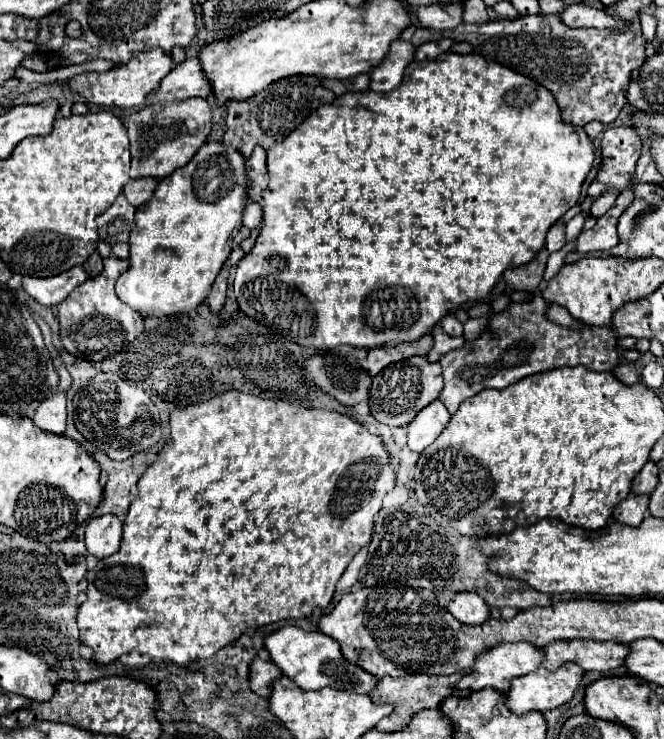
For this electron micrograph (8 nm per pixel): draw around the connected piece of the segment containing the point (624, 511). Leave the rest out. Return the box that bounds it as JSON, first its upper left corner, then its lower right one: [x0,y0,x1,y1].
[612,495,648,525]

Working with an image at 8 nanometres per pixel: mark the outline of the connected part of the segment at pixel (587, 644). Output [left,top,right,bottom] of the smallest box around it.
[542,641,628,671]

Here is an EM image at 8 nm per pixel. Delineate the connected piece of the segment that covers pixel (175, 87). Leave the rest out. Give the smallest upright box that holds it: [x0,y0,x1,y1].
[146,59,212,105]

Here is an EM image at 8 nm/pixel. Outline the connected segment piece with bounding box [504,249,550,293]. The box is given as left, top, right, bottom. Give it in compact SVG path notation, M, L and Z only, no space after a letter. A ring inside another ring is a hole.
M542 249L528 265L522 265L522 267L512 267L512 269L506 269L504 273L504 279L506 283L514 289L514 291L536 291L542 283L542 275L544 275L544 269L546 269L546 261L548 261L548 251Z

